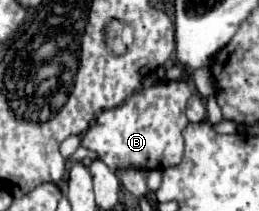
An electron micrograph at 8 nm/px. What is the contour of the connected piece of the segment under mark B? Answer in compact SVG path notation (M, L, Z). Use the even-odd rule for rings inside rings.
M185 79L143 87L123 105L99 113L95 123L83 135L83 147L97 153L113 171L127 167L147 171L173 167L183 157L183 129L189 123L185 117L185 105L191 95L193 89Z

